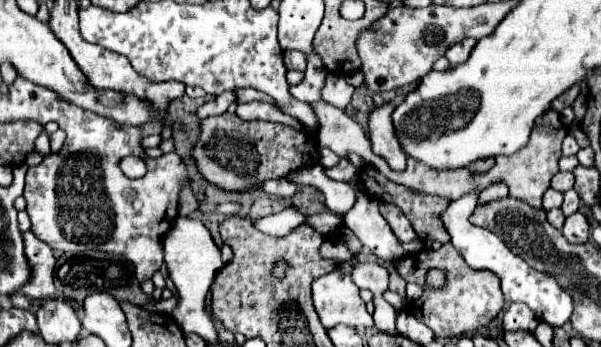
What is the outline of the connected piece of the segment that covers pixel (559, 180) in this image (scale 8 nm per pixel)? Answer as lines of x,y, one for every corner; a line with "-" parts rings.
558,172
552,178
552,188
560,190
560,192
566,192
566,190
574,188
574,174
572,172

